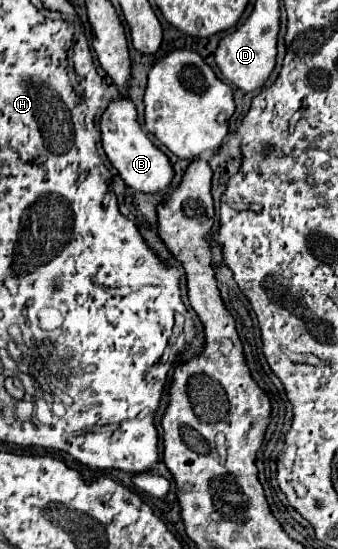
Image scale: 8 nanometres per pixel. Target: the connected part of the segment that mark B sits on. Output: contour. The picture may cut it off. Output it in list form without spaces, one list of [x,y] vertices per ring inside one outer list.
[[[119,98],[109,104],[109,108],[101,116],[101,142],[103,150],[113,164],[113,168],[119,172],[119,176],[125,180],[125,184],[137,192],[145,194],[157,194],[171,186],[175,172],[171,168],[169,158],[147,138],[143,128],[137,122],[137,110],[131,100]]]

